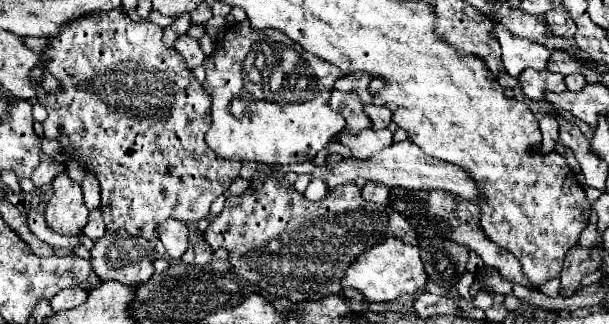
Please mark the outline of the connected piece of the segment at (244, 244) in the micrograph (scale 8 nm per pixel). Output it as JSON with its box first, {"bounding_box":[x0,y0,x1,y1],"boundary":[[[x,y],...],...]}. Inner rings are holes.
{"bounding_box":[204,177,411,303],"boundary":[[[270,177],[254,193],[246,191],[240,197],[226,197],[222,213],[210,223],[204,239],[212,249],[224,247],[230,253],[228,261],[238,279],[252,283],[268,295],[286,297],[294,303],[300,303],[308,299],[320,299],[328,293],[340,293],[340,273],[344,273],[344,265],[348,265],[348,261],[352,261],[356,253],[372,245],[372,241],[382,241],[388,237],[402,239],[402,235],[411,230],[408,219],[410,218],[401,213],[394,213],[386,205],[364,201],[360,197],[360,189],[354,183],[340,185],[328,191],[324,201],[312,203],[302,193],[294,191],[292,187],[284,189],[274,181],[274,177]]]}

